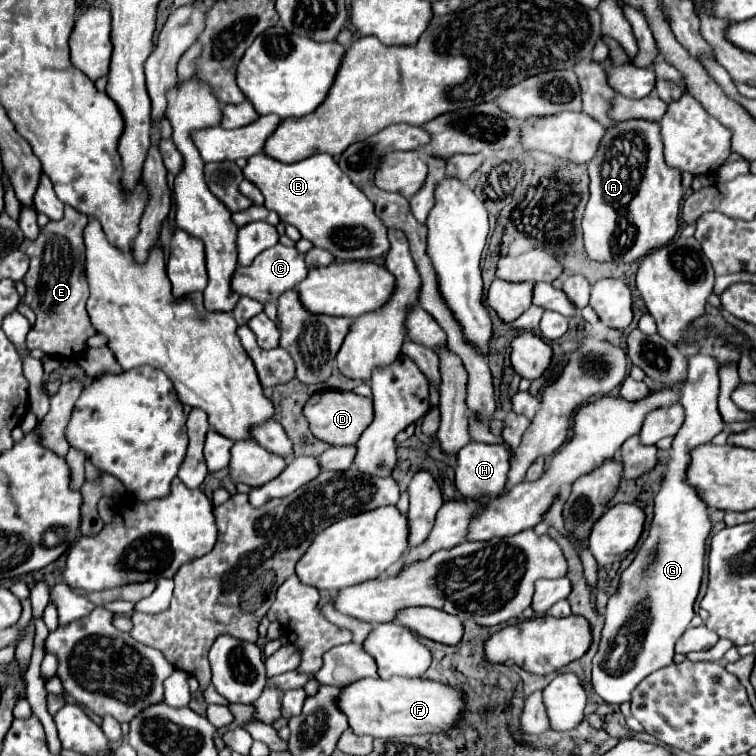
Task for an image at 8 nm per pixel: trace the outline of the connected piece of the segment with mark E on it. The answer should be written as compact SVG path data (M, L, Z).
M64 207L64 217L60 221L50 221L42 231L40 239L24 241L20 251L30 257L30 269L24 277L26 297L24 303L36 313L36 323L26 337L26 347L42 349L50 357L76 359L86 351L86 341L96 335L90 317L86 313L86 299L90 293L84 275L84 227L88 217L78 213L74 207Z

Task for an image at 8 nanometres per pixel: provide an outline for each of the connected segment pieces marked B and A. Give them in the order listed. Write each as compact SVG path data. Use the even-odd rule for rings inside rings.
M258 153L248 159L248 165L242 169L242 173L262 191L262 195L266 197L266 207L270 211L276 211L282 223L294 225L304 239L312 241L320 249L328 249L338 261L372 261L388 253L390 241L386 237L386 227L382 219L374 213L374 205L366 199L366 195L350 183L348 175L340 171L332 155L316 153L308 159L286 165L272 157L266 157L264 153Z
M646 119L620 121L606 129L600 147L588 163L590 175L590 201L584 211L582 229L586 253L594 261L632 263L646 253L666 245L678 231L678 211L682 201L682 177L680 171L668 167L662 155L660 125Z

